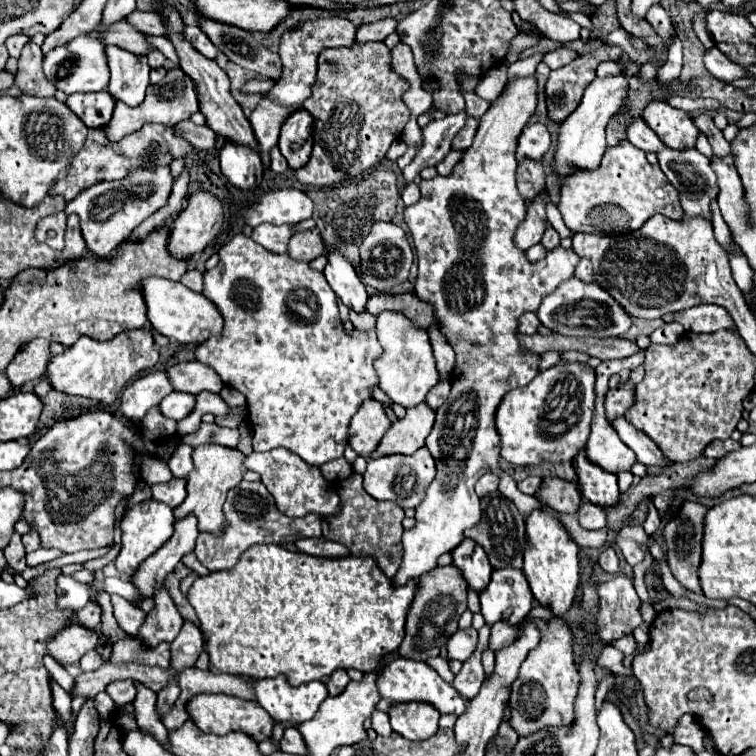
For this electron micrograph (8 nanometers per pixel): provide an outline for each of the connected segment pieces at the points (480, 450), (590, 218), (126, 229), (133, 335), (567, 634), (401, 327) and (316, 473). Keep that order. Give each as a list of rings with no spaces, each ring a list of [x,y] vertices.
[[[516,79],[510,87],[504,89],[504,93],[490,105],[490,109],[480,117],[480,127],[476,131],[474,143],[470,149],[466,149],[462,161],[454,167],[452,175],[442,177],[436,175],[434,179],[422,181],[420,191],[422,197],[416,205],[406,207],[404,217],[414,237],[414,247],[418,253],[418,277],[416,277],[416,295],[434,305],[436,319],[440,323],[442,335],[448,339],[452,349],[456,351],[456,365],[452,375],[452,391],[444,405],[436,411],[436,423],[432,433],[426,439],[426,447],[430,449],[434,461],[436,461],[436,477],[426,489],[426,497],[416,507],[416,525],[408,531],[404,531],[402,545],[404,545],[404,557],[398,573],[392,579],[392,585],[406,585],[408,581],[418,581],[422,573],[428,573],[438,565],[438,557],[444,553],[450,553],[454,545],[460,545],[464,539],[464,529],[472,528],[482,518],[480,498],[475,491],[476,481],[482,477],[482,473],[496,473],[500,477],[500,489],[502,493],[516,503],[520,513],[526,517],[532,509],[538,509],[542,505],[536,497],[522,493],[516,487],[516,481],[504,473],[498,467],[500,459],[500,437],[494,427],[494,413],[502,397],[514,389],[528,385],[536,373],[538,373],[538,361],[540,355],[532,353],[520,353],[518,343],[518,317],[524,311],[538,311],[538,305],[544,295],[552,293],[564,279],[570,279],[574,275],[574,267],[578,265],[580,257],[572,253],[572,249],[556,247],[550,251],[542,261],[530,263],[526,259],[526,253],[514,247],[514,231],[518,223],[524,221],[526,205],[522,195],[516,189],[516,139],[522,131],[522,127],[528,123],[530,115],[536,109],[536,79]]]
[[[628,141],[606,149],[602,165],[596,171],[576,171],[570,175],[560,189],[558,209],[570,231],[594,235],[620,235],[636,231],[656,213],[670,219],[684,217],[678,191],[668,183],[662,169],[658,165],[650,165],[646,161],[646,153]]]
[[[156,167],[156,169],[132,169],[124,179],[118,181],[104,181],[100,185],[92,185],[82,191],[74,201],[70,201],[64,209],[66,215],[76,213],[80,217],[82,237],[86,241],[86,249],[106,259],[110,253],[128,239],[128,235],[154,211],[164,207],[170,197],[172,189],[172,173],[170,167]]]
[[[134,329],[120,333],[110,341],[80,337],[72,347],[66,347],[62,355],[50,357],[44,377],[50,381],[52,389],[60,393],[96,399],[102,405],[114,405],[114,401],[118,399],[122,389],[132,381],[132,377],[146,369],[152,369],[156,363],[158,351],[154,349],[152,331]]]
[[[560,619],[538,621],[540,645],[528,653],[520,665],[518,679],[512,685],[510,695],[510,725],[520,737],[528,737],[538,729],[566,727],[574,723],[574,699],[580,689],[580,675],[572,659],[574,634]]]
[[[384,311],[378,315],[376,333],[380,345],[384,347],[384,353],[374,363],[374,369],[380,377],[378,387],[388,395],[390,405],[402,405],[408,409],[424,403],[426,393],[438,383],[438,371],[428,333],[424,329],[418,329],[410,319],[394,311]]]
[[[278,447],[264,453],[250,453],[246,457],[246,469],[260,475],[266,489],[270,489],[270,493],[274,495],[278,509],[288,517],[304,517],[306,513],[318,513],[326,517],[340,511],[336,483],[326,481],[318,467],[306,465],[296,453],[290,453],[288,449]]]

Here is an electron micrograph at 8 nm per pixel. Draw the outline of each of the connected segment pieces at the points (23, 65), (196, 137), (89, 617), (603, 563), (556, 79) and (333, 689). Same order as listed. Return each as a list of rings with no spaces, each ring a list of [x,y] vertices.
[[[28,43],[22,49],[22,57],[18,59],[18,73],[14,85],[22,89],[26,95],[36,95],[36,97],[54,97],[56,87],[50,85],[46,75],[42,73],[42,51],[36,43]]]
[[[190,119],[174,125],[174,131],[178,131],[178,137],[190,141],[196,149],[212,149],[214,147],[214,133],[210,127],[198,127]]]
[[[88,603],[86,607],[82,607],[78,613],[76,613],[76,619],[80,625],[88,627],[88,629],[94,629],[94,625],[100,623],[100,607],[96,603]]]
[[[604,549],[600,559],[598,559],[598,565],[604,569],[604,573],[610,573],[610,575],[616,575],[618,573],[618,555],[614,549]]]
[[[604,43],[604,45],[598,47],[598,49],[592,49],[592,51],[584,53],[584,55],[578,55],[578,57],[576,57],[572,63],[568,63],[566,67],[552,71],[550,77],[548,77],[548,81],[546,81],[546,105],[548,105],[548,117],[550,117],[550,121],[562,123],[562,121],[578,107],[584,89],[594,81],[594,77],[596,77],[596,67],[598,67],[602,61],[620,61],[622,55],[624,55],[624,51],[622,51],[618,45]]]
[[[336,669],[336,673],[330,675],[330,679],[328,679],[328,683],[326,683],[328,693],[330,693],[330,695],[340,695],[340,693],[346,689],[348,681],[350,681],[350,677],[348,677],[346,669]]]

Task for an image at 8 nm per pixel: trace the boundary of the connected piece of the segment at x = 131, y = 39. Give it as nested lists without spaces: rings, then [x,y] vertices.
[[[118,21],[116,25],[110,25],[104,29],[104,43],[106,45],[118,45],[126,51],[132,51],[136,55],[146,55],[150,53],[150,49],[156,49],[150,41],[148,35],[138,31],[134,25],[130,25],[128,21]]]

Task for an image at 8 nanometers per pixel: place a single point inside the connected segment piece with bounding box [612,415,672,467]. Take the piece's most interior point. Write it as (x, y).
(647, 453)

